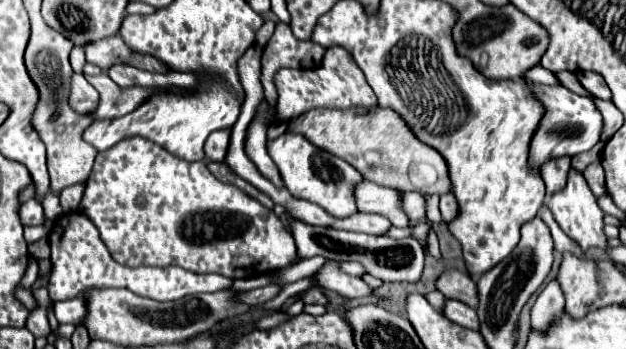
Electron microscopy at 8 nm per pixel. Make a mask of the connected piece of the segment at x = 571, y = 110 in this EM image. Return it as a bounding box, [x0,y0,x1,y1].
[523,77,601,171]

